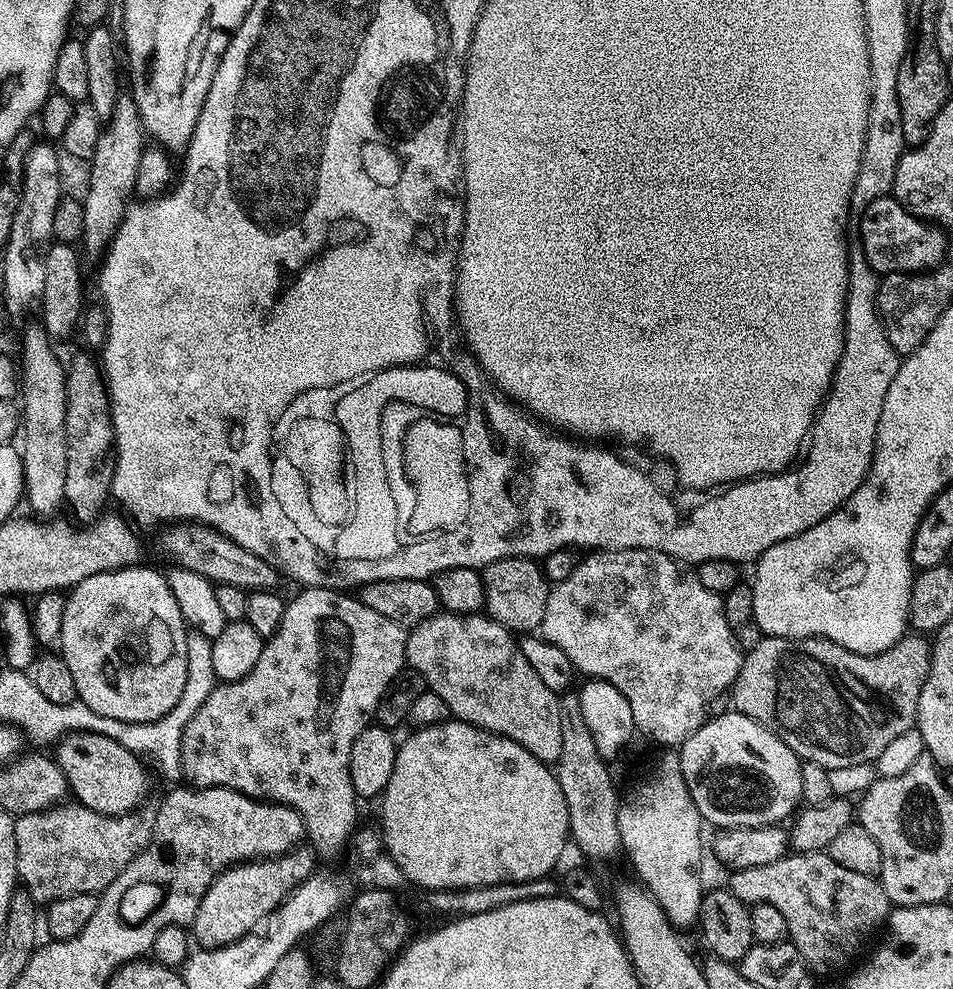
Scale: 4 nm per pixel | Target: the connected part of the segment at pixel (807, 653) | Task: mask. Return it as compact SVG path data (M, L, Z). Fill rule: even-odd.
M905 634L894 646L890 646L890 650L879 652L873 656L863 656L862 654L854 654L850 650L838 646L838 642L830 642L826 638L818 638L817 636L814 638L802 638L801 640L765 636L764 639L758 642L758 646L747 649L744 652L744 661L740 667L740 673L730 689L730 697L732 696L731 707L735 711L746 714L750 718L754 718L758 723L773 729L776 736L782 738L782 742L786 742L786 746L790 746L790 750L794 750L794 754L799 756L801 761L809 764L817 764L818 766L829 769L841 768L842 766L858 766L858 762L870 764L879 761L879 756L899 736L904 736L908 731L910 733L913 731L916 722L919 695L922 694L922 686L928 677L933 655L933 645L928 640L927 642L924 640L927 639L920 634Z

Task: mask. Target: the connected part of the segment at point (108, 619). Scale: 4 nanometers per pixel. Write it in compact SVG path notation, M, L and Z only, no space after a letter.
M133 566L119 568L113 572L94 574L71 589L64 602L62 630L58 641L59 655L63 656L66 666L70 666L70 678L74 678L76 699L86 706L90 706L90 710L94 710L97 714L102 714L106 718L118 718L118 722L134 722L135 724L145 724L162 718L162 714L167 714L174 706L174 702L178 702L178 697L182 694L182 686L186 686L186 638L189 634L180 604L174 598L174 594L168 585L167 575L163 571L160 573L156 568L144 567Z

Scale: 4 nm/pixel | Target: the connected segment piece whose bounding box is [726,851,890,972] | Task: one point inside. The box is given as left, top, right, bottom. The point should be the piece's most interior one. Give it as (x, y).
(829, 911)

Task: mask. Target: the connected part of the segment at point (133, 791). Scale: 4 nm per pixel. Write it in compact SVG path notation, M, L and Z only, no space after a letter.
M70 732L55 745L54 759L68 780L75 803L83 808L107 816L126 816L141 807L146 792L145 763L122 742L93 732Z

